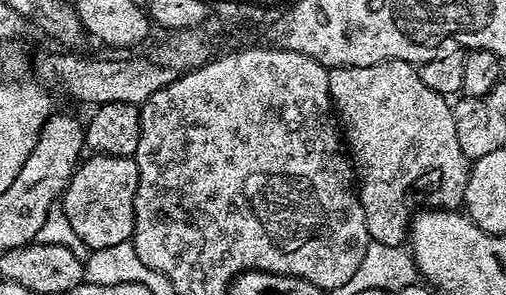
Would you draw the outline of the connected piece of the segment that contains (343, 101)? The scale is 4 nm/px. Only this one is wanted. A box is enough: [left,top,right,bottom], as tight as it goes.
[329,61,470,245]

